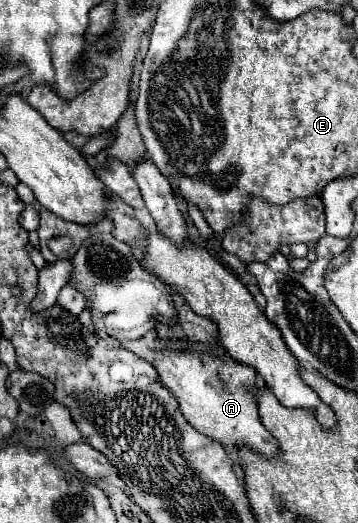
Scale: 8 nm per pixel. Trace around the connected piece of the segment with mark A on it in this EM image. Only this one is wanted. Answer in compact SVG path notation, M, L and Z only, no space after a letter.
M157 353L153 365L161 377L161 383L177 397L185 419L197 427L203 435L213 437L221 445L229 445L235 451L241 447L251 449L263 457L275 457L279 445L273 435L263 427L257 413L257 379L255 371L237 361L225 363L221 357L207 353Z

